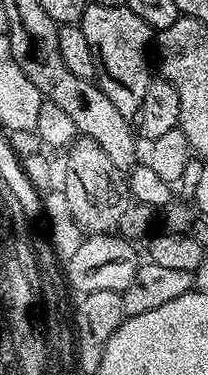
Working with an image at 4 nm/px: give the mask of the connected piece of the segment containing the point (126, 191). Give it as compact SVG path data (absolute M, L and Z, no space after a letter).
M89 137L75 140L67 155L66 173L62 188L66 193L76 223L87 234L117 232L121 215L132 202L129 180L125 172L116 167L105 151Z

